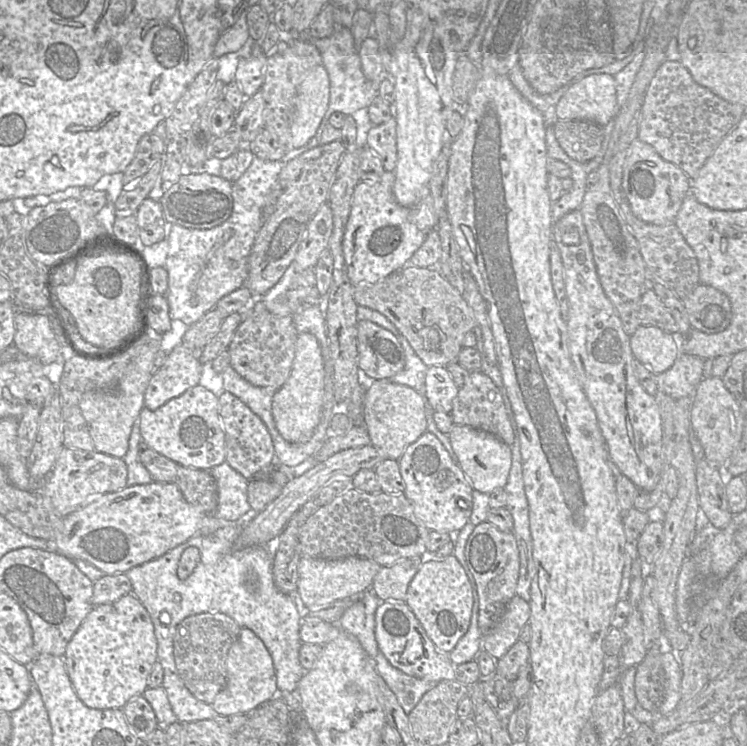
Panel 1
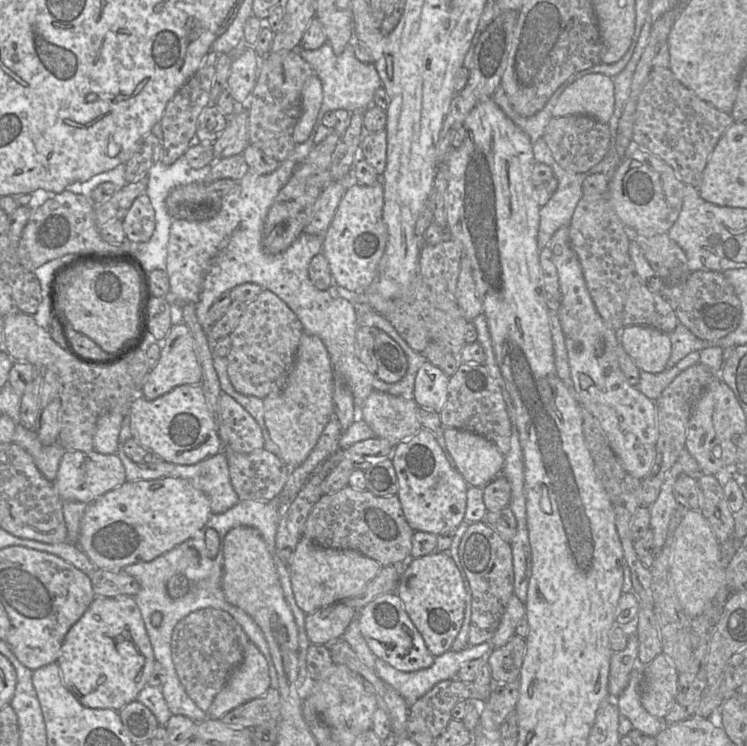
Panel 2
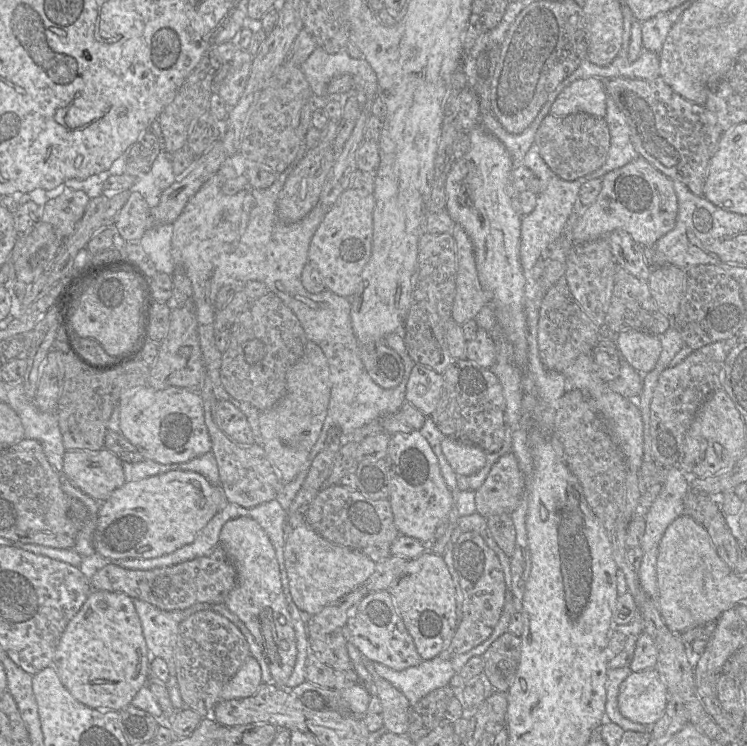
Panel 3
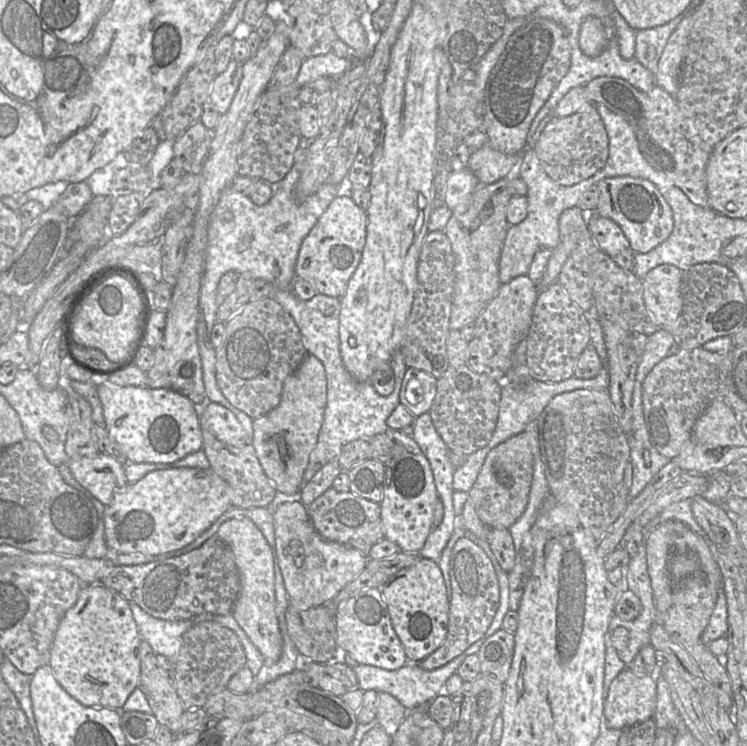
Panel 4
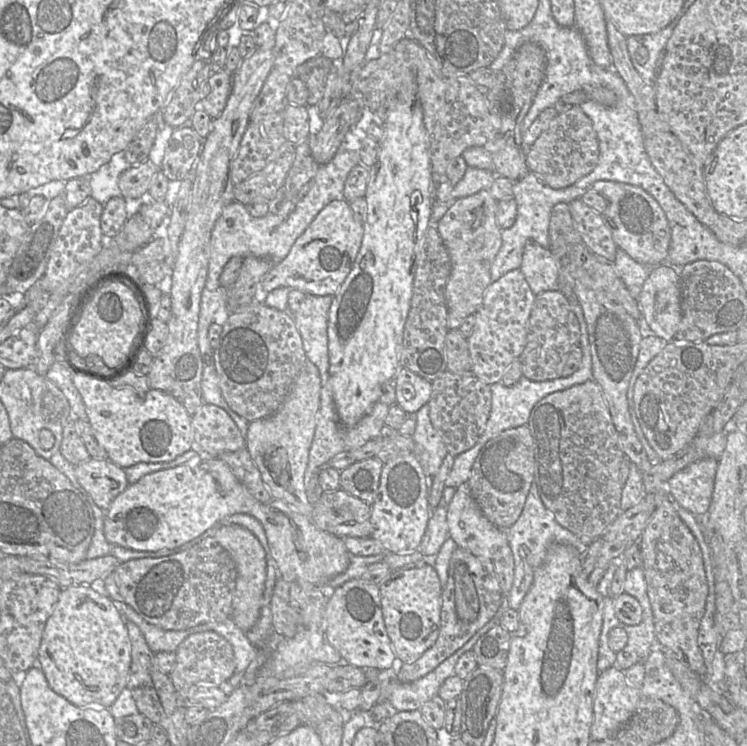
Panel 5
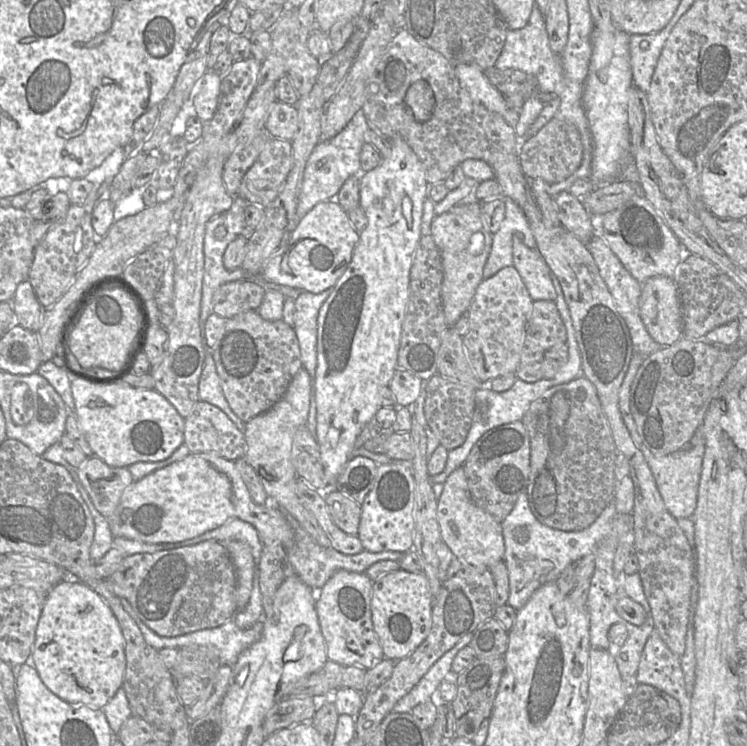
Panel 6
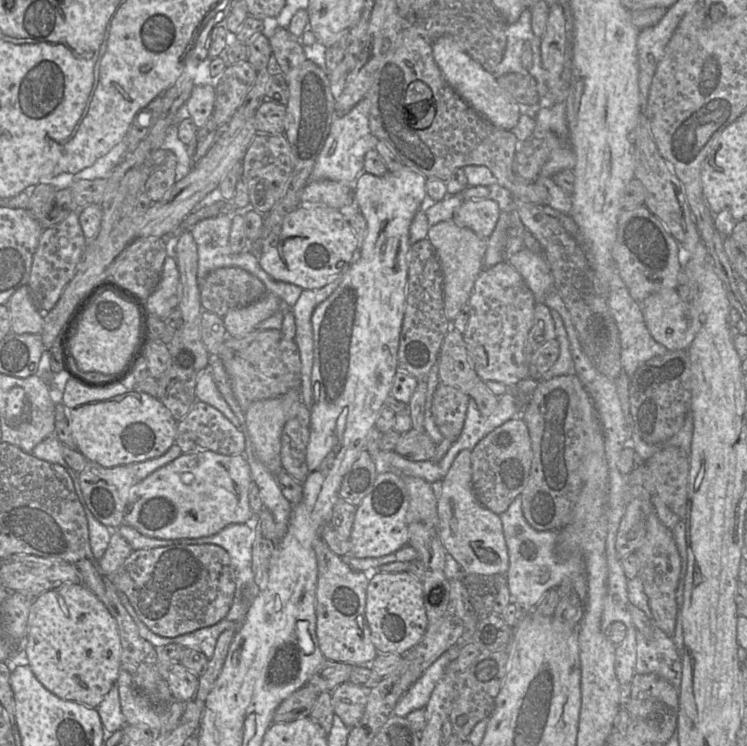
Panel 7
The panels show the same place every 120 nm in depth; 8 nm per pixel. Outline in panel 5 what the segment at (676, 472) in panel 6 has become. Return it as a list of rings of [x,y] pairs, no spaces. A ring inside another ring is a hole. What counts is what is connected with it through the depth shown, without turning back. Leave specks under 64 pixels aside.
[[[706,458],[692,462],[666,482],[674,504],[697,517],[704,517],[714,490],[718,461]]]

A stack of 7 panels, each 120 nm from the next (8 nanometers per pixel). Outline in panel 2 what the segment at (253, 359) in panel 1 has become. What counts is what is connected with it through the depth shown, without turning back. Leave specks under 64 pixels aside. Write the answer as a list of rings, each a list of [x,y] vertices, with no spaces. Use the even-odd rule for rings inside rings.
[[[263,289],[255,300],[247,303],[230,334],[227,374],[234,389],[262,400],[280,392],[286,385],[303,333],[303,326],[293,311],[273,292]]]

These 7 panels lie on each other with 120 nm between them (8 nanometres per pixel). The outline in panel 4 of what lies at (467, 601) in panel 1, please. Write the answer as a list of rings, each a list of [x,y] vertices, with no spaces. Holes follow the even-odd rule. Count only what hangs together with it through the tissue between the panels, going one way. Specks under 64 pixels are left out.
[[[420,558],[415,564],[401,569],[389,577],[381,587],[393,629],[401,641],[408,663],[419,663],[438,649],[444,642],[448,630],[449,600],[443,575],[433,560]]]

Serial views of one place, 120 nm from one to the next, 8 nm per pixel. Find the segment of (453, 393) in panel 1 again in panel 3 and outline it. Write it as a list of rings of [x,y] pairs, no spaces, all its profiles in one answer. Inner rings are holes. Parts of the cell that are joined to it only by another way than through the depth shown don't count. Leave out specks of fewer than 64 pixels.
[[[415,364],[406,386],[405,400],[425,416],[431,416],[440,399],[442,384],[442,375],[424,365]]]

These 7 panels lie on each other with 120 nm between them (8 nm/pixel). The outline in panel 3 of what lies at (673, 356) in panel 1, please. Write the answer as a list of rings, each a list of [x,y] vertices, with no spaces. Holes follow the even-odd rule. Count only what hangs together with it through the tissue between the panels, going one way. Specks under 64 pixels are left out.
[[[630,329],[614,335],[621,356],[640,373],[652,371],[661,354],[661,342],[656,335]]]

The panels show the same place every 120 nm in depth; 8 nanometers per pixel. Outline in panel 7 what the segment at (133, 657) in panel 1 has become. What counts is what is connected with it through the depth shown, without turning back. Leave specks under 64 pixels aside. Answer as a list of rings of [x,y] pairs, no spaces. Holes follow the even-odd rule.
[[[65,583],[43,592],[35,599],[33,599],[29,611],[26,638],[23,643],[23,649],[21,649],[21,651],[17,654],[19,657],[23,658],[24,652],[26,654],[28,666],[30,667],[31,671],[33,672],[37,680],[48,691],[50,691],[60,699],[83,704],[89,708],[97,708],[99,706],[99,704],[104,700],[111,688],[116,684],[119,672],[121,670],[122,647],[116,620],[110,614],[106,606],[101,602],[101,600],[82,583]]]

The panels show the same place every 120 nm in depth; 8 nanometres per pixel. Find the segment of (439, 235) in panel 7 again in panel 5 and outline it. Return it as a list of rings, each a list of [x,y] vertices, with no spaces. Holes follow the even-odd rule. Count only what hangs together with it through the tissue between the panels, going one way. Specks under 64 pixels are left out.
[[[488,190],[458,198],[438,221],[438,230],[450,256],[451,272],[445,286],[447,329],[458,329],[480,307],[485,290],[492,283],[490,270],[501,247],[501,229],[496,221],[498,201]]]

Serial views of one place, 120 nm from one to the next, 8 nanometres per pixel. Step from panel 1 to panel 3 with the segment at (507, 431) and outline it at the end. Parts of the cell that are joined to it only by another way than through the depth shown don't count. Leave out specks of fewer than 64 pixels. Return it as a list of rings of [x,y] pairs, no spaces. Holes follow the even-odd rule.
[[[460,359],[451,362],[442,379],[441,396],[430,416],[439,431],[446,437],[475,444],[486,453],[500,451],[506,435],[506,401],[498,377],[491,369]]]

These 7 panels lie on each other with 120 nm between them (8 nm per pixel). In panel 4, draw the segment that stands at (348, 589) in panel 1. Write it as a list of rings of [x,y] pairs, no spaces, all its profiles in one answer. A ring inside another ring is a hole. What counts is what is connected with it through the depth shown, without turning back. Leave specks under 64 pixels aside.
[[[300,500],[281,502],[273,508],[276,555],[289,604],[306,610],[326,605],[367,566],[369,558],[359,550],[322,538]]]

